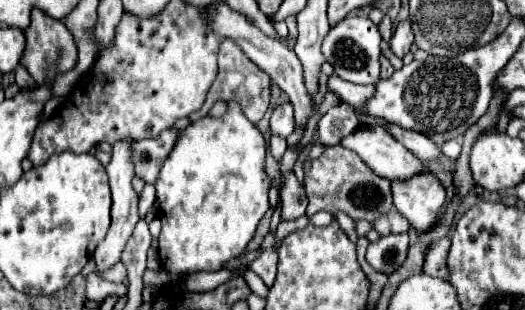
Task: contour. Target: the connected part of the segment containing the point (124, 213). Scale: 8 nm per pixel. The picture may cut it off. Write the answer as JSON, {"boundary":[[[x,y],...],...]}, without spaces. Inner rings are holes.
{"boundary":[[[118,140],[112,144],[112,154],[110,154],[110,164],[106,166],[106,174],[110,178],[110,186],[112,186],[112,224],[110,230],[106,234],[106,238],[98,244],[96,252],[94,252],[94,262],[98,266],[98,272],[108,270],[112,264],[116,264],[120,260],[120,254],[138,222],[138,194],[132,188],[132,144],[134,140]]]}

